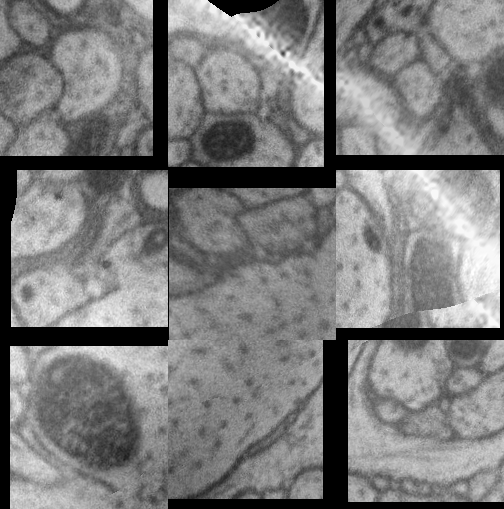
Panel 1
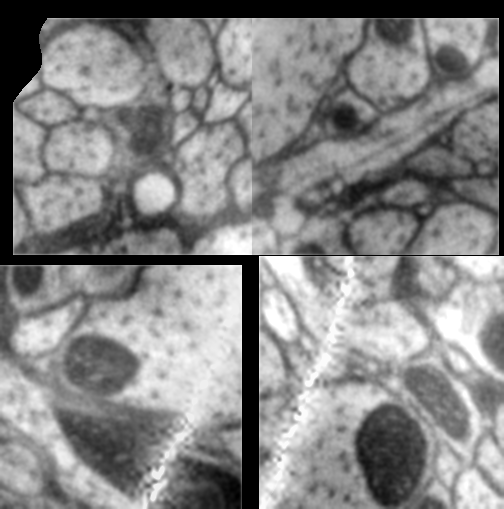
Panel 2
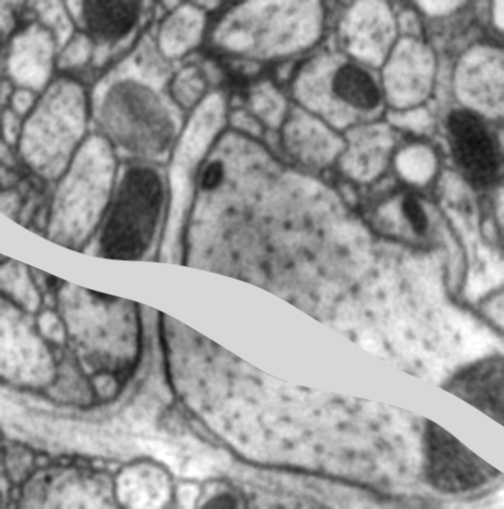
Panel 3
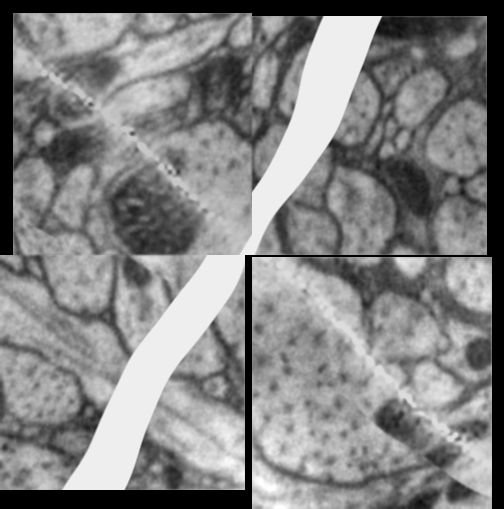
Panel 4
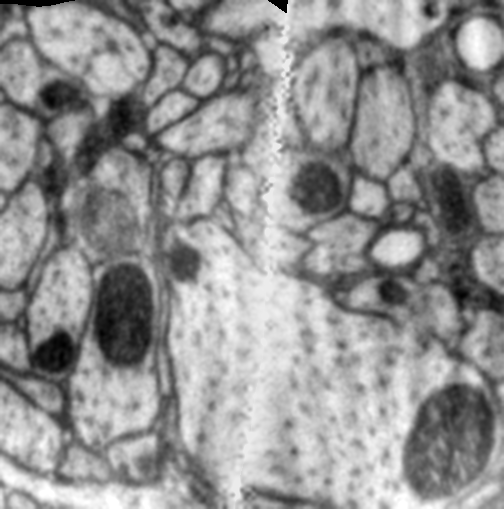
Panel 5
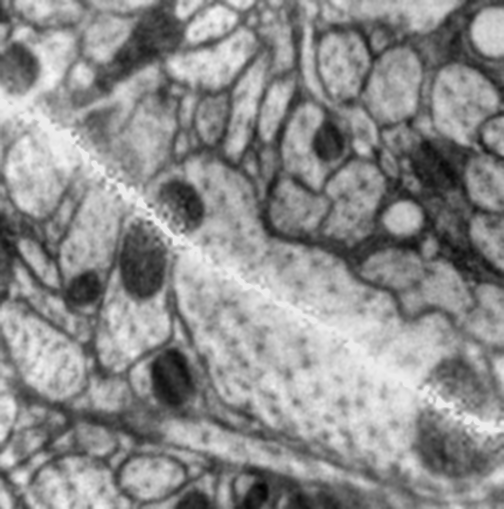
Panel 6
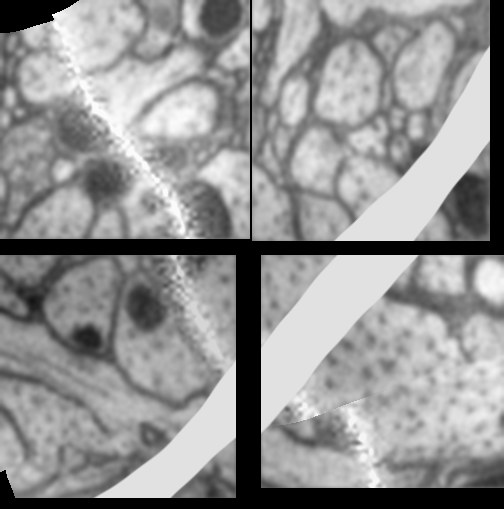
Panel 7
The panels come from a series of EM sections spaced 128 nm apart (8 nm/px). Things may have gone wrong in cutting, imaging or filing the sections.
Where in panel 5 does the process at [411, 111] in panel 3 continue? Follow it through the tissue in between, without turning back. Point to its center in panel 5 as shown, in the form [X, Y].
[371, 200]

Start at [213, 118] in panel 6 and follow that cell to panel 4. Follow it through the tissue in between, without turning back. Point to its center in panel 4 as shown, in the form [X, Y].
[251, 109]

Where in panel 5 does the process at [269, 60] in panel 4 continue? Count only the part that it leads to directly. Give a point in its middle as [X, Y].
[241, 187]

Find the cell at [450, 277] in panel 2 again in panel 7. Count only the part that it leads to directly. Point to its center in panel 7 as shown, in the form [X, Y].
[163, 10]

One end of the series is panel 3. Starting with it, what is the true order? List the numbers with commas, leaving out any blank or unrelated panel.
3, 1, 5, 6, 2, 7, 4

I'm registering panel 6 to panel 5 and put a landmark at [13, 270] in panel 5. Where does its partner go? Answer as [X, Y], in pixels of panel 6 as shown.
[41, 195]

